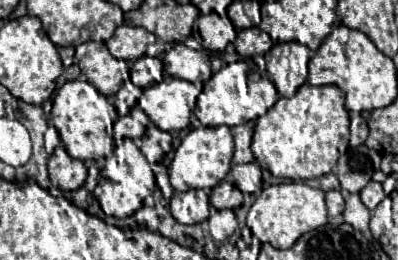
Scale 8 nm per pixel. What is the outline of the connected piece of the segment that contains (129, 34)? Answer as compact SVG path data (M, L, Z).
M121 24L107 42L107 48L115 58L133 62L142 56L157 57L165 51L165 44L143 28Z

